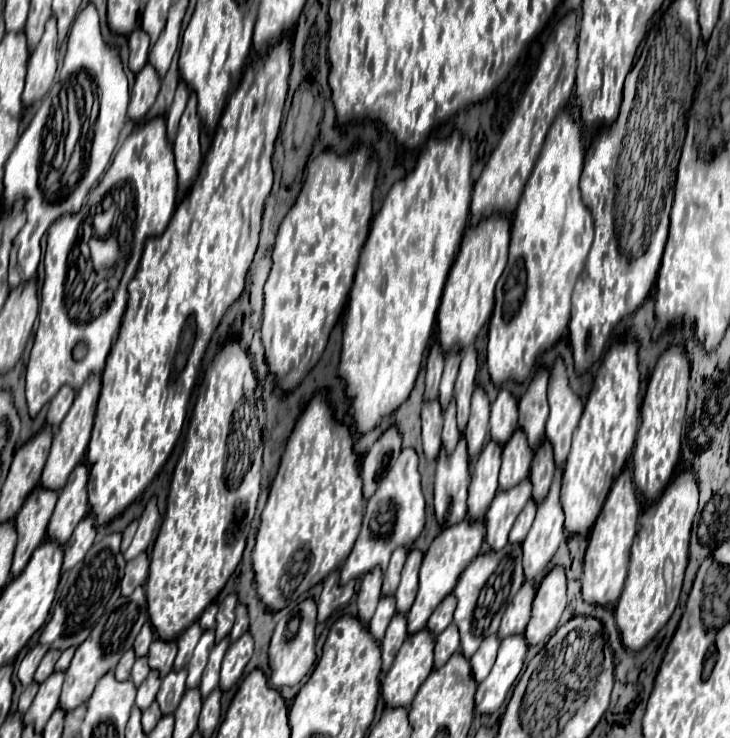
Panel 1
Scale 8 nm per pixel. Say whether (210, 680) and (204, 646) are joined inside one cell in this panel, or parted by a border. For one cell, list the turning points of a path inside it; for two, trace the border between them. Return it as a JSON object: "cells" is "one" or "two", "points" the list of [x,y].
{"cells":"two","points":[[198,687],[202,679],[203,671],[206,669],[210,652],[212,651],[212,648],[214,647],[214,644],[216,644],[216,642]]}

